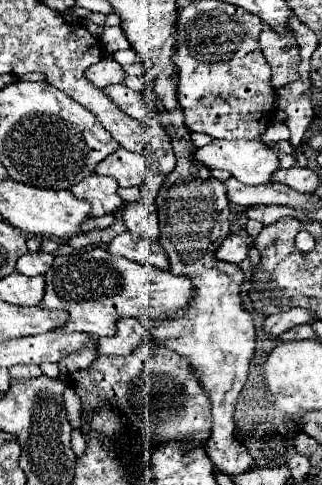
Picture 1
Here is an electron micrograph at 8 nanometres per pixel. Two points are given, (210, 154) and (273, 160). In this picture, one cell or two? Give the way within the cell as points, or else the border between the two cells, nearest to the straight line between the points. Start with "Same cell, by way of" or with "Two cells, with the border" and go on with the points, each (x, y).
Same cell, by way of (220, 154)

